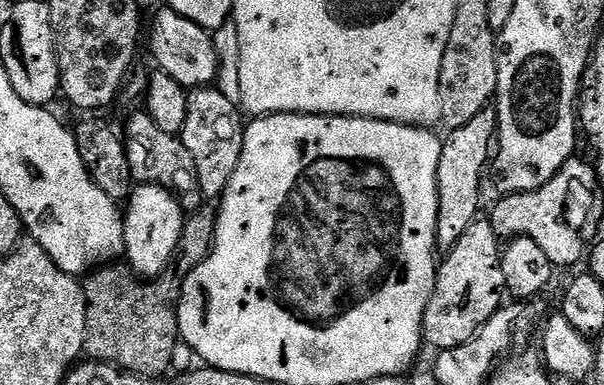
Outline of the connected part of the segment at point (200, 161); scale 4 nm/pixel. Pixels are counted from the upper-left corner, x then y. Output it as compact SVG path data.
M201 86L197 89L190 90L188 92L189 98L187 99L187 123L183 123L183 131L179 134L183 147L187 147L187 151L191 151L191 159L195 159L195 175L197 176L197 189L199 193L205 196L205 199L213 199L209 197L214 197L214 199L220 198L225 192L225 188L231 183L231 175L235 175L235 167L239 163L241 158L241 152L243 151L243 139L245 138L245 127L246 122L241 121L243 118L242 110L235 103L231 103L230 100L226 100L224 96L216 86Z

